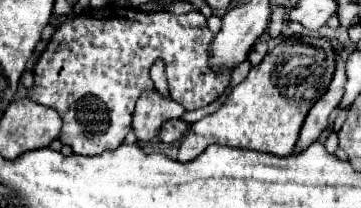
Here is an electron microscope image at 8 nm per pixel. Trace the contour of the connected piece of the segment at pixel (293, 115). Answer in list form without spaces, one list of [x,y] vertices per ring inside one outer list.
[[[297,34],[295,38],[285,38],[279,46],[269,50],[263,58],[263,62],[255,68],[251,68],[249,76],[231,88],[227,100],[221,104],[217,112],[211,116],[205,116],[197,122],[193,122],[179,146],[179,162],[189,162],[197,158],[207,146],[211,144],[225,144],[225,146],[235,146],[235,148],[247,148],[247,150],[257,150],[257,152],[267,152],[275,156],[287,156],[293,152],[293,146],[299,138],[299,130],[303,126],[303,120],[311,106],[327,92],[329,82],[335,74],[335,50],[333,42],[329,38],[317,36],[317,34]]]

